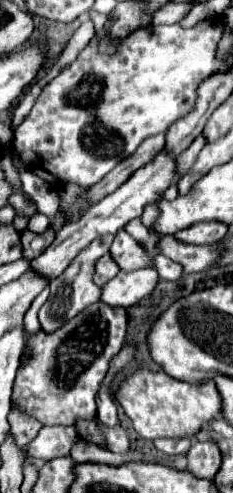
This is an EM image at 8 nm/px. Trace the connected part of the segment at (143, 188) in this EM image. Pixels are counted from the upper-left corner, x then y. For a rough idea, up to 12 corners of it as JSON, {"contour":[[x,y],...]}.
{"contour":[[161,151],[125,185],[59,229],[31,261],[59,277],[93,237],[117,233],[179,181]]}

